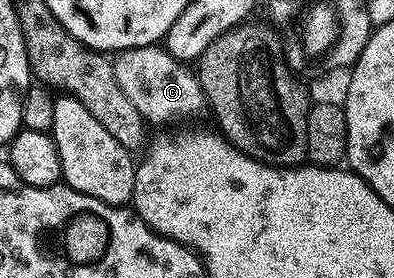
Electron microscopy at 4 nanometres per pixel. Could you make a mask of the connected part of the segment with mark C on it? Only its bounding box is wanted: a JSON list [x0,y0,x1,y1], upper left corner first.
[113,46,207,124]

